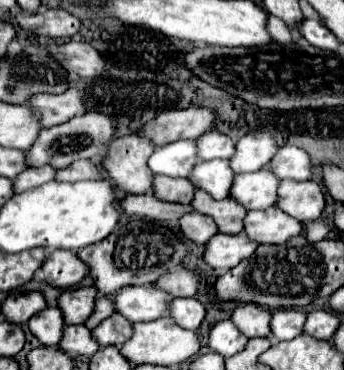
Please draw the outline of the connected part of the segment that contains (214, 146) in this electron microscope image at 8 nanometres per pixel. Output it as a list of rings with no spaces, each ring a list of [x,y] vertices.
[[[209,130],[205,132],[205,136],[197,138],[197,156],[201,160],[229,158],[233,156],[233,150],[235,150],[235,142],[217,130]]]

